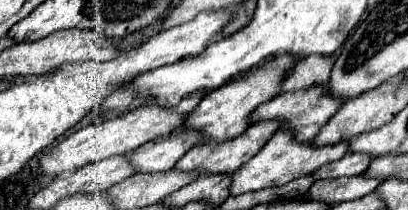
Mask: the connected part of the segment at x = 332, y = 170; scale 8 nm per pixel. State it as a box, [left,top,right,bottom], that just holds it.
[312,153,372,179]

